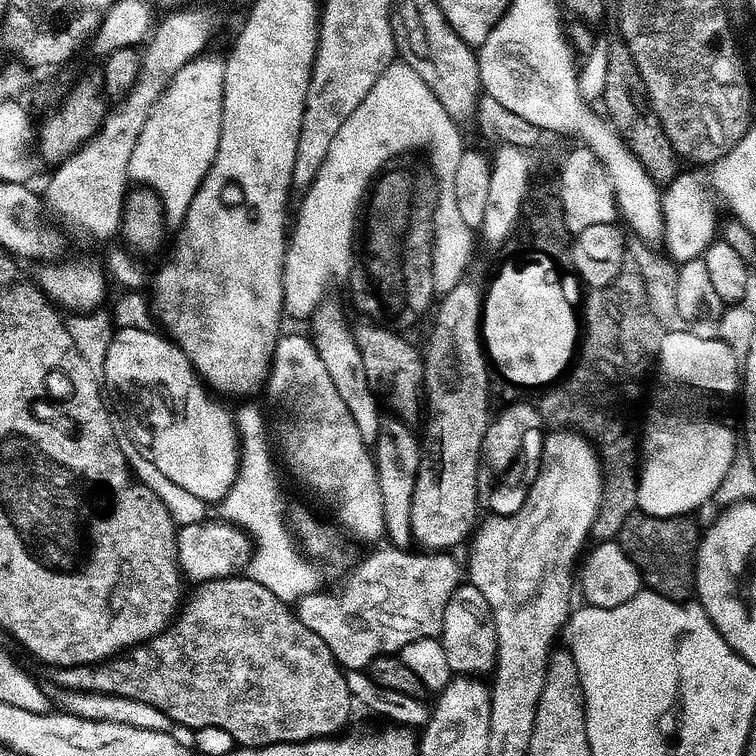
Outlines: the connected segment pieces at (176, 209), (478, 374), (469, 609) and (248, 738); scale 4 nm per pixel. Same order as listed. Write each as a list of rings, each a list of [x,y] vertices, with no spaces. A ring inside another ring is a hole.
[[[199,58],[192,61],[173,78],[156,107],[149,114],[149,120],[145,124],[145,129],[142,130],[141,137],[138,138],[133,160],[129,166],[131,179],[135,183],[140,183],[137,185],[143,186],[159,196],[161,204],[164,205],[164,219],[173,226],[183,224],[186,214],[190,210],[190,202],[194,202],[194,198],[218,154],[223,114],[225,61],[223,59],[206,59]]]
[[[469,282],[459,284],[445,295],[434,312],[436,325],[428,340],[428,353],[425,351],[422,356],[428,440],[426,436],[414,494],[412,534],[415,543],[424,550],[456,550],[452,548],[473,535],[478,524],[476,511],[480,504],[482,508],[484,438],[477,434],[472,440],[471,428],[472,420],[480,416],[479,406],[472,404],[476,400],[472,392],[487,390],[490,373],[490,361],[481,337],[484,301],[482,288],[480,292],[478,285]]]
[[[462,584],[450,603],[443,618],[443,634],[440,637],[446,650],[447,662],[455,675],[486,676],[495,671],[497,654],[497,624],[486,596],[471,584]]]
[[[233,574],[219,580],[206,581],[195,590],[197,592],[189,600],[187,597],[183,601],[176,619],[168,625],[168,629],[163,634],[154,637],[147,644],[139,644],[136,648],[107,661],[103,666],[72,668],[72,676],[60,676],[60,680],[64,680],[64,689],[79,689],[148,703],[162,714],[168,715],[176,726],[189,728],[193,733],[207,728],[226,730],[226,734],[230,734],[230,738],[234,738],[241,748],[265,748],[275,744],[301,744],[307,740],[326,740],[339,737],[347,729],[344,727],[352,716],[354,699],[350,687],[347,686],[346,672],[336,661],[330,647],[326,646],[313,630],[308,630],[302,624],[297,613],[289,605],[276,598],[265,586],[260,586],[258,582],[244,574]]]

